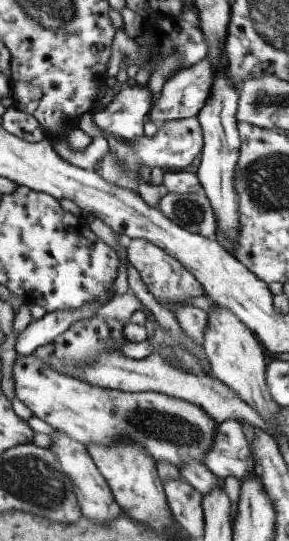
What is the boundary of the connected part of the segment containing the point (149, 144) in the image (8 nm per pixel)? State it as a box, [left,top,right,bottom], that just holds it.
[107,116,204,185]

